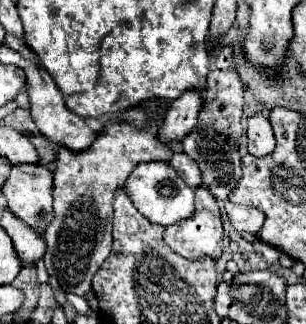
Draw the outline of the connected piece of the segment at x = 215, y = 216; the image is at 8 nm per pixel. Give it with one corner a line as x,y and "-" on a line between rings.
205,186
195,188
195,214
187,220
181,220
173,226
165,228
165,244
175,250
179,256
185,258
201,258
201,256
211,256
219,258
223,252
223,222
221,222
221,212
217,200
211,196
211,192

